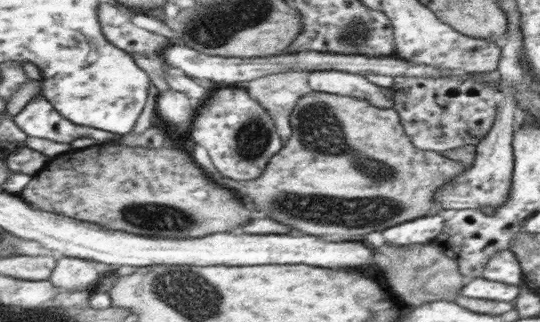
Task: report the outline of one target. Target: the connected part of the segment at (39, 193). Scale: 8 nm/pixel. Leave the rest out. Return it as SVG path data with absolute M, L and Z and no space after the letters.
M123 143L111 145L95 145L83 151L71 149L50 161L21 195L35 207L45 211L63 213L75 219L85 219L89 223L97 223L113 230L133 232L146 237L203 237L219 232L235 231L248 223L252 207L245 205L239 195L232 190L215 183L200 165L195 165L194 157L187 153L163 147L163 149L139 149L125 147Z

